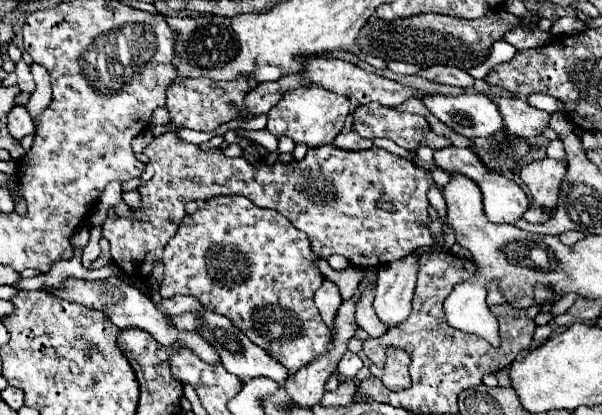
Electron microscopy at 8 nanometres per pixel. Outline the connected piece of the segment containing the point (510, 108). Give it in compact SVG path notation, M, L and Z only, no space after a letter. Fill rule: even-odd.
M494 96L494 102L504 116L506 130L520 140L534 142L536 136L540 136L540 132L548 126L550 114L530 106L526 100L516 96Z

